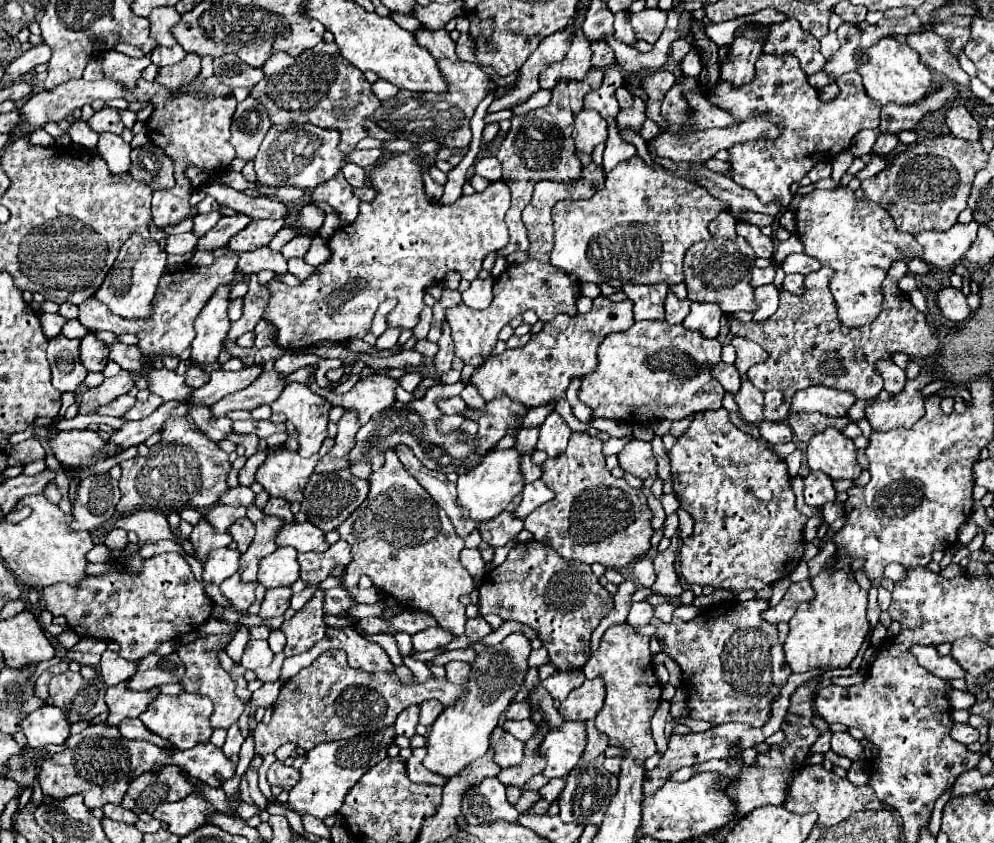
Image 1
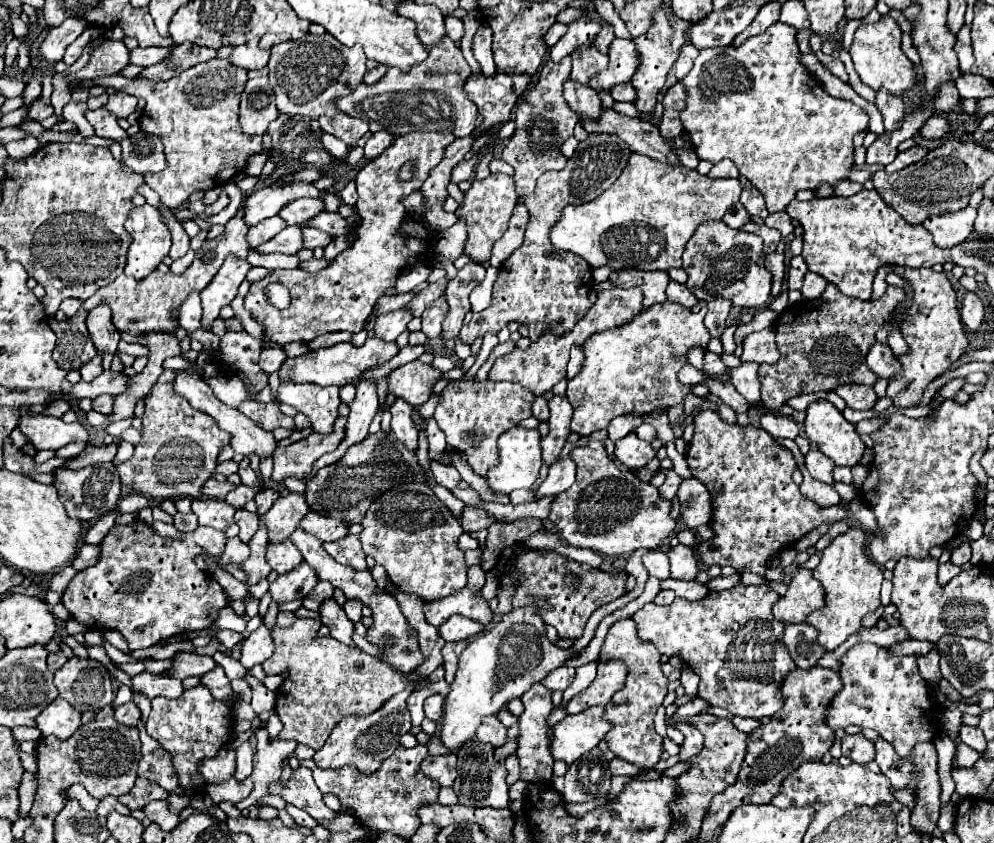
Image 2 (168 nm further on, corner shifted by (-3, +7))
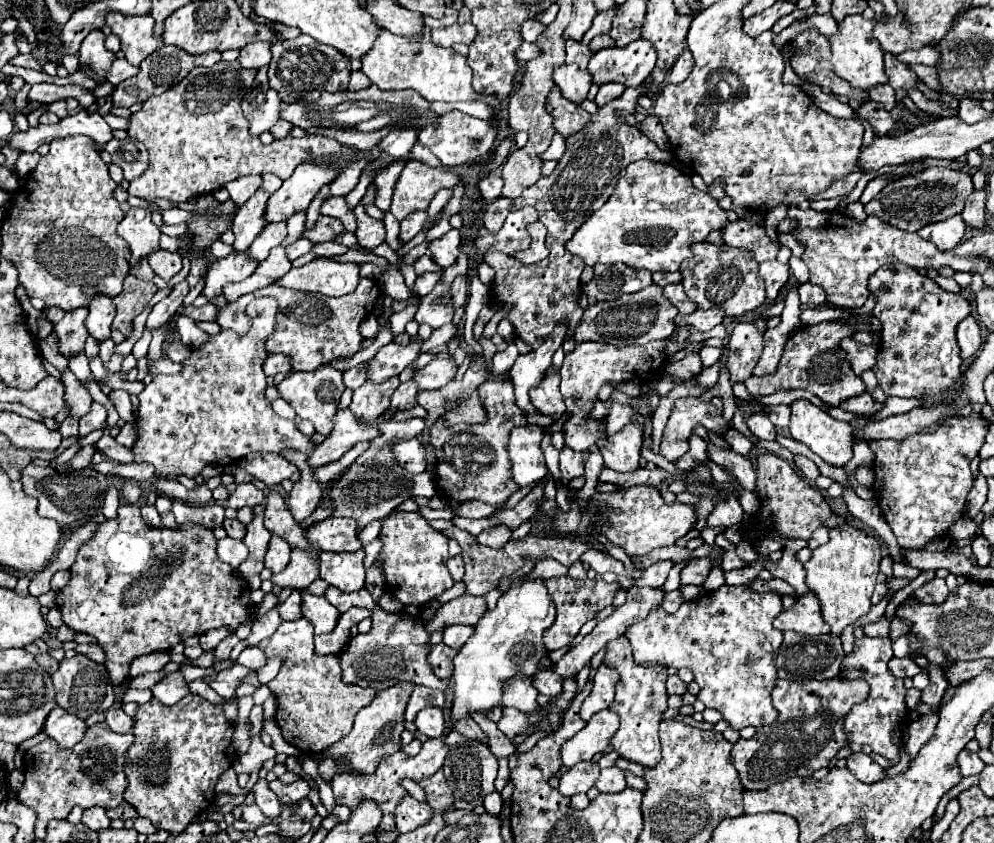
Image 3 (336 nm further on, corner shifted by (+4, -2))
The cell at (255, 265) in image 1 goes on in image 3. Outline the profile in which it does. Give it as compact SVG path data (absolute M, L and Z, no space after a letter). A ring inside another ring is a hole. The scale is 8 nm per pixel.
M307 238L297 240L293 246L289 246L289 260L295 260L295 258L311 252L311 248L313 248L313 242L309 242Z

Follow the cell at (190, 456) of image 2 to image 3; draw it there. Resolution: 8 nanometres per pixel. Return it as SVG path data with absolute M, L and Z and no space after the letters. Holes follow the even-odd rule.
M255 298L255 300L247 306L245 312L247 312L247 316L251 318L251 330L249 330L247 334L239 336L239 334L233 332L233 330L221 330L219 334L209 336L209 340L207 340L205 344L201 344L199 348L193 348L193 350L191 350L191 356L181 362L183 370L181 370L177 376L155 376L155 378L143 388L143 392L139 394L141 404L139 404L139 408L137 408L137 430L139 430L139 438L137 438L135 446L133 446L135 462L153 464L153 466L157 468L157 474L159 474L159 476L173 480L173 478L177 478L179 474L187 474L189 478L195 478L211 460L233 460L233 462L239 462L239 460L247 458L247 456L253 454L253 452L281 454L283 450L293 448L293 450L299 450L299 452L303 452L303 454L311 454L311 452L315 450L315 444L311 442L311 438L305 436L305 434L301 434L301 432L297 430L297 424L295 424L293 420L283 420L283 418L279 418L279 416L273 412L271 402L269 402L267 396L265 396L265 388L267 388L267 380L265 380L265 378L267 378L267 376L265 376L265 372L263 372L263 362L265 362L265 358L269 356L269 352L265 350L265 340L267 340L267 336L269 336L267 330L265 330L265 326L275 326L275 316L277 316L277 312L279 312L277 300L275 300L275 298Z

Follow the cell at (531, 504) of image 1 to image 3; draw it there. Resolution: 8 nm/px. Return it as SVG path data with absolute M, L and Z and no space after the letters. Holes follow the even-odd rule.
M563 446L561 450L561 474L563 474L563 484L573 480L575 476L583 476L583 456L569 446Z

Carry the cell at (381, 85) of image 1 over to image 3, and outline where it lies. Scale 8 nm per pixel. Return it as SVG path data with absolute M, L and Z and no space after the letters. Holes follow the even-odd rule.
M351 72L351 82L349 82L349 90L351 90L351 92L363 90L363 88L367 88L369 84L371 84L369 78L365 78L361 72Z

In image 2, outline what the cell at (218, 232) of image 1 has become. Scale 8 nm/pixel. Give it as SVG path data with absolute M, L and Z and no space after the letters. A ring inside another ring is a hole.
M270 183L254 193L250 193L244 199L242 205L242 219L246 225L256 225L258 221L272 217L280 211L280 207L288 201L300 199L300 197L318 198L320 191L312 185L312 183L292 183L292 185L278 185L278 183Z

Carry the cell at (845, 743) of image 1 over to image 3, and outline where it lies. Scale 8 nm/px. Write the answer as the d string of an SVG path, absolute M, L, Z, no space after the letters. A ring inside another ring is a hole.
M857 752L857 754L851 754L847 758L847 766L849 770L865 784L873 784L873 782L879 782L879 780L885 780L887 778L887 772L885 768L881 768L879 764L875 764L871 760L871 756L867 756L865 752Z

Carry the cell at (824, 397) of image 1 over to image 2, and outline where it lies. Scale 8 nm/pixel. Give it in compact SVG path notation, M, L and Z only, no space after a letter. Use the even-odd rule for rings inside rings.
M840 385L834 389L834 393L840 395L850 409L856 409L856 411L872 409L878 399L874 389L868 385Z

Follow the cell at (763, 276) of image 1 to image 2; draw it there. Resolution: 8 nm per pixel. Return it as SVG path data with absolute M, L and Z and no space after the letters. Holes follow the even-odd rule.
M780 253L766 255L766 269L772 273L772 297L778 297L784 279L784 255Z

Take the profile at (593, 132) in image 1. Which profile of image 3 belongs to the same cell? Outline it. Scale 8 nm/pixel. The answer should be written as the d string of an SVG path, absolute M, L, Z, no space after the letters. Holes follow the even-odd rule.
M563 64L557 66L553 72L555 84L561 88L563 96L571 102L583 102L587 98L589 86L591 86L591 74L587 70L581 70L575 64Z

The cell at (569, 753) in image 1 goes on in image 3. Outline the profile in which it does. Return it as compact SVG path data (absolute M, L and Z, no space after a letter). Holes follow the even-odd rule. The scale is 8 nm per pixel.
M613 710L597 712L581 732L577 732L571 740L567 740L561 746L563 766L571 768L603 752L609 746L617 726L619 726L619 716Z

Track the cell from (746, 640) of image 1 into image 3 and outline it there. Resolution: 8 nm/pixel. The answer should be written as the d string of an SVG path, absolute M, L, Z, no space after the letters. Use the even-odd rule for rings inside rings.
M749 584L721 586L717 592L705 592L699 600L685 602L675 614L653 610L645 622L627 630L637 664L663 662L669 668L689 668L701 686L697 698L723 714L731 728L767 726L777 720L771 704L777 670L775 656L783 632L773 628L773 620L783 612L781 594L755 592Z

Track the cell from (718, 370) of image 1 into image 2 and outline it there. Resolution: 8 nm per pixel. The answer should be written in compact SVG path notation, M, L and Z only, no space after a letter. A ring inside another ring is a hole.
M710 351L704 355L704 369L706 369L710 375L724 375L724 373L730 371L730 369L726 367L726 363L722 361L722 357L716 355L716 353L710 353Z

